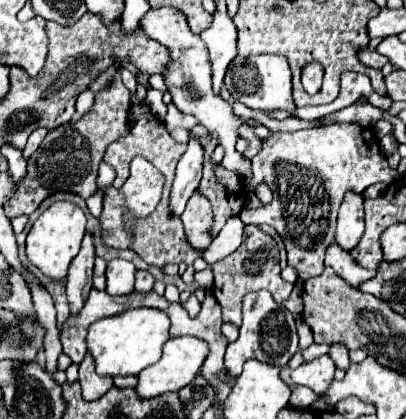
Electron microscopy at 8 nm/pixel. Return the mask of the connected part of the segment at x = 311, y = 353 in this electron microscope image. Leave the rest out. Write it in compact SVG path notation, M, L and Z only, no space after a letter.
M313 343L311 347L307 347L307 349L301 351L301 353L303 353L305 361L313 361L313 359L317 359L319 355L329 355L329 345L317 345L317 343Z

